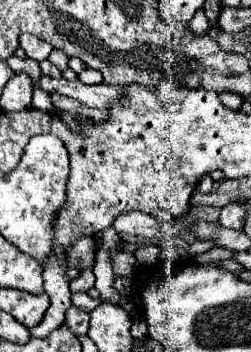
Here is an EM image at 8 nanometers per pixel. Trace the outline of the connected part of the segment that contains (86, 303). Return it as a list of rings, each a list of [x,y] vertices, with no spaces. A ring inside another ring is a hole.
[[[75,292],[73,294],[73,304],[83,308],[83,310],[87,310],[87,312],[95,310],[101,302],[103,302],[103,298],[91,298],[87,292]]]

